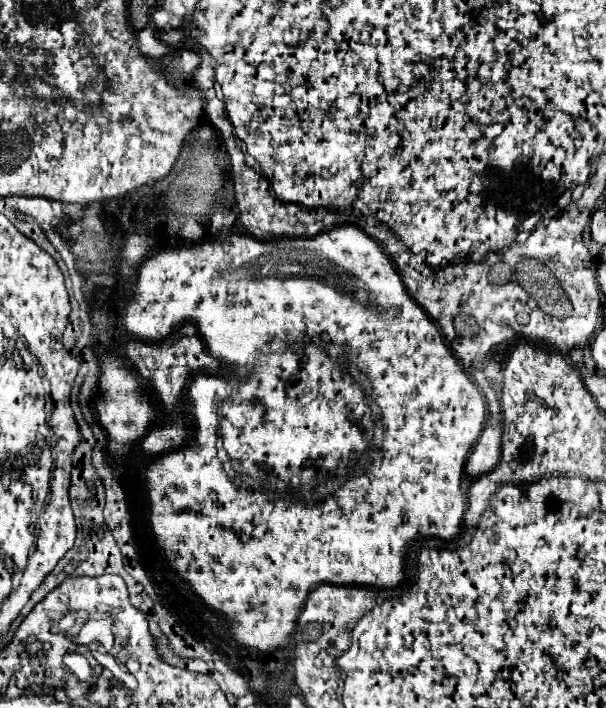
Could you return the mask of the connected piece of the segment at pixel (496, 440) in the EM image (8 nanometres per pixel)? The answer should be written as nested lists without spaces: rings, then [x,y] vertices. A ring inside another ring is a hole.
[[[486,424],[482,434],[480,434],[480,440],[476,442],[472,454],[468,456],[468,462],[466,462],[466,474],[472,476],[472,478],[478,478],[486,472],[490,472],[498,462],[500,462],[500,452],[502,460],[502,448],[500,448],[500,442],[502,442],[502,426],[500,424]]]

